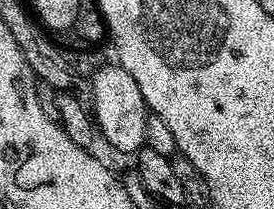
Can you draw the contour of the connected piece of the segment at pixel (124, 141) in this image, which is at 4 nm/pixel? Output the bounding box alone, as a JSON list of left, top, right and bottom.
[88,61,148,156]

